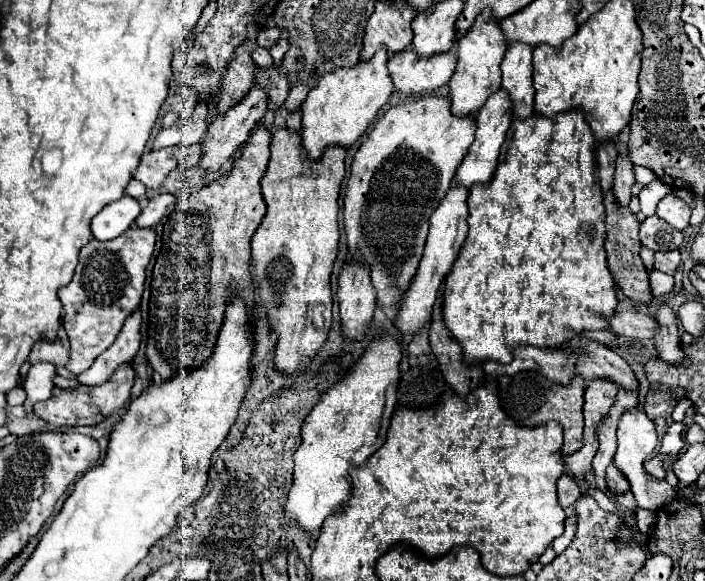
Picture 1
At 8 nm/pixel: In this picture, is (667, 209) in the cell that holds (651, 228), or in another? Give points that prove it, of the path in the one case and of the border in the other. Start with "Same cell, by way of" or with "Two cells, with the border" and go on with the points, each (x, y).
Two cells, with the border (656, 214), (660, 219), (672, 225), (672, 227), (683, 231)

